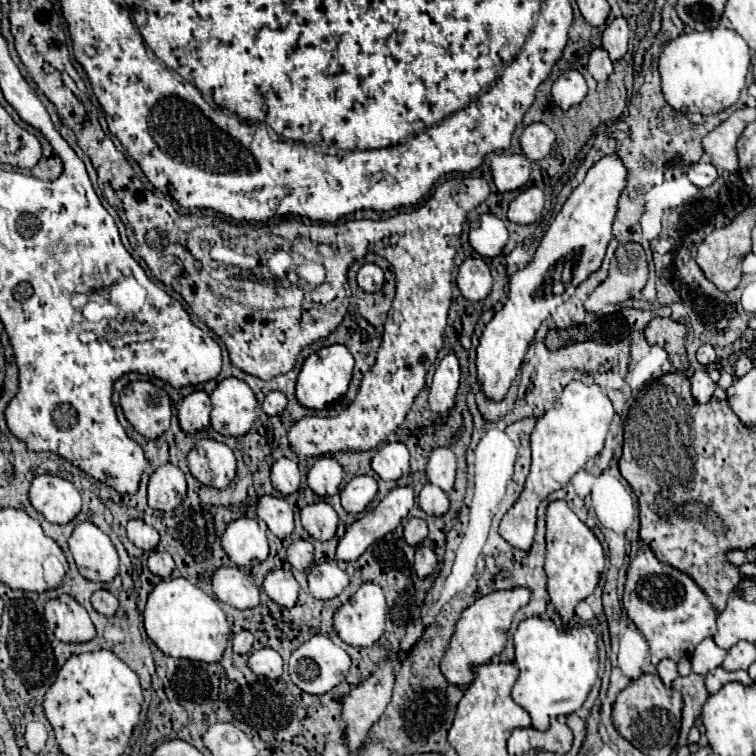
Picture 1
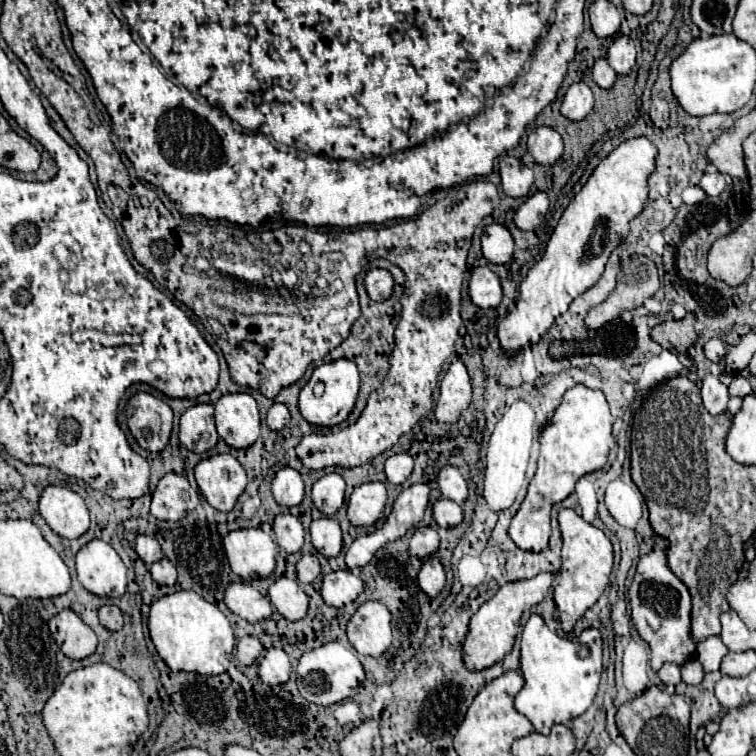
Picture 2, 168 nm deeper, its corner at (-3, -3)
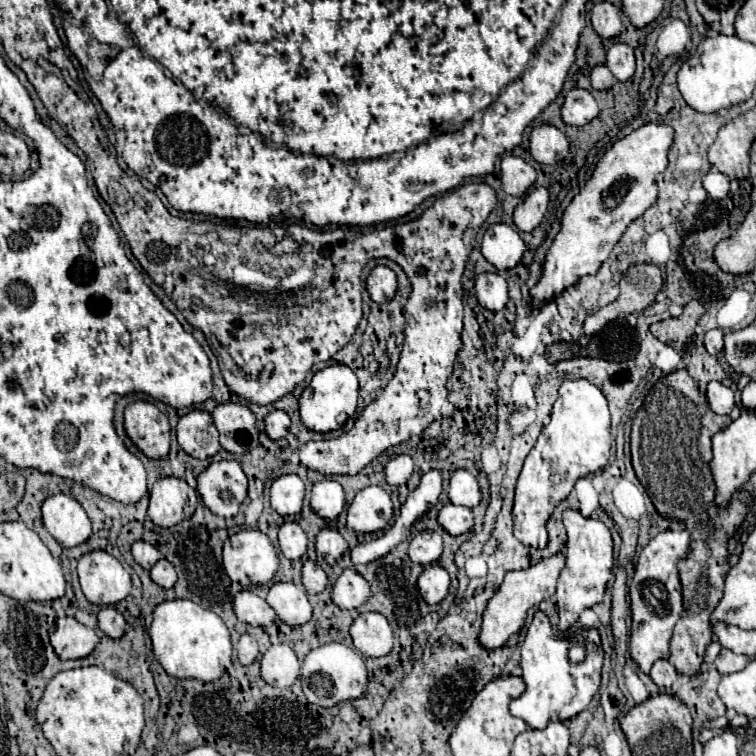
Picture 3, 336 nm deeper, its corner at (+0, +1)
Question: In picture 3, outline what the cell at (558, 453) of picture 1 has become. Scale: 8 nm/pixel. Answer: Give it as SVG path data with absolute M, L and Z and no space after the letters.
M566 380L558 394L560 396L550 414L550 424L544 426L536 446L526 456L516 486L512 510L514 532L522 544L532 548L544 548L548 544L546 522L552 510L568 498L574 482L586 474L602 470L610 456L610 412L604 394L588 380Z

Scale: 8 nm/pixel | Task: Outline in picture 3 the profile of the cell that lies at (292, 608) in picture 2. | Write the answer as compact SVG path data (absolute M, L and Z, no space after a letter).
M288 582L272 584L266 602L274 608L274 612L284 624L300 626L312 618L312 606L306 598L306 592L298 590L294 584Z

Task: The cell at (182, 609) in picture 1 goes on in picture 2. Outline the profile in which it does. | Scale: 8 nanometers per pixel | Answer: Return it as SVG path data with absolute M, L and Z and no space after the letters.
M179 590L153 602L149 612L149 634L157 654L171 670L217 676L227 672L231 664L231 654L235 648L233 628L215 604L209 604L195 592Z

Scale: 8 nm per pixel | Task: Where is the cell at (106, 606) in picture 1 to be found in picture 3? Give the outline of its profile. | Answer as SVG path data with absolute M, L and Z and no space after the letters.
M114 606L100 608L100 612L98 612L98 626L110 638L120 638L124 634L124 630L126 630L124 616Z

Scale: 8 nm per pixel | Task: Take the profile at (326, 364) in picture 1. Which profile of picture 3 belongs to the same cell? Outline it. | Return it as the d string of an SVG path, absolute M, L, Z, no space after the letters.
M334 364L318 370L312 376L312 382L304 388L300 396L300 418L306 428L314 432L330 432L340 426L338 416L346 414L348 418L356 410L356 398L358 398L358 378L352 372L352 368L344 364Z

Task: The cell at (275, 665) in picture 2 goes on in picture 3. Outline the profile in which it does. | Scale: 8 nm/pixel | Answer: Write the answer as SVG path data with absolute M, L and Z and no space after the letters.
M270 646L260 660L260 672L266 684L276 688L288 688L300 674L300 660L290 646Z

